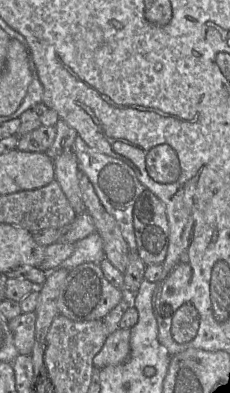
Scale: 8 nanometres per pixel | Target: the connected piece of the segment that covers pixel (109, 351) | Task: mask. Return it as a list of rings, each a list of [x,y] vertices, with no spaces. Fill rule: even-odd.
[[[118,328],[106,337],[103,347],[93,359],[94,367],[102,369],[122,364],[130,355],[130,329]]]

